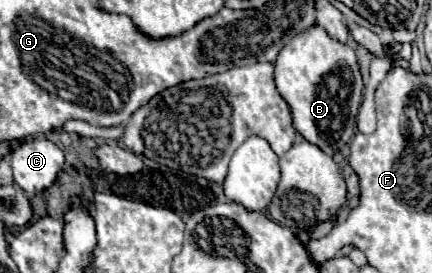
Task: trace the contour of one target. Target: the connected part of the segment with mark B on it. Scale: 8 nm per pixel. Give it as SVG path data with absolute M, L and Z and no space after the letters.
M321 25L309 27L281 49L275 61L275 85L291 107L295 129L327 155L343 149L355 135L355 119L363 91L357 55L349 45L331 37Z

